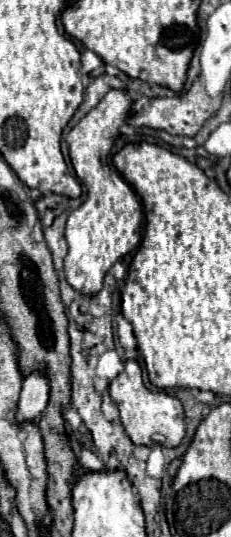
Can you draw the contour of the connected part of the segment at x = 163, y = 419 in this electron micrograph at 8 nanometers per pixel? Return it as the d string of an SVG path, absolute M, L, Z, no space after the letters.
M134 360L126 362L124 372L118 374L116 380L110 382L110 396L118 404L122 426L124 426L126 434L130 436L130 440L134 444L144 444L144 446L152 447L154 442L151 437L154 432L160 432L166 438L166 442L164 442L166 448L174 448L174 446L178 446L182 442L182 438L186 434L182 402L178 398L162 392L162 390L158 390L158 392L148 390L144 386L138 362L134 362Z

